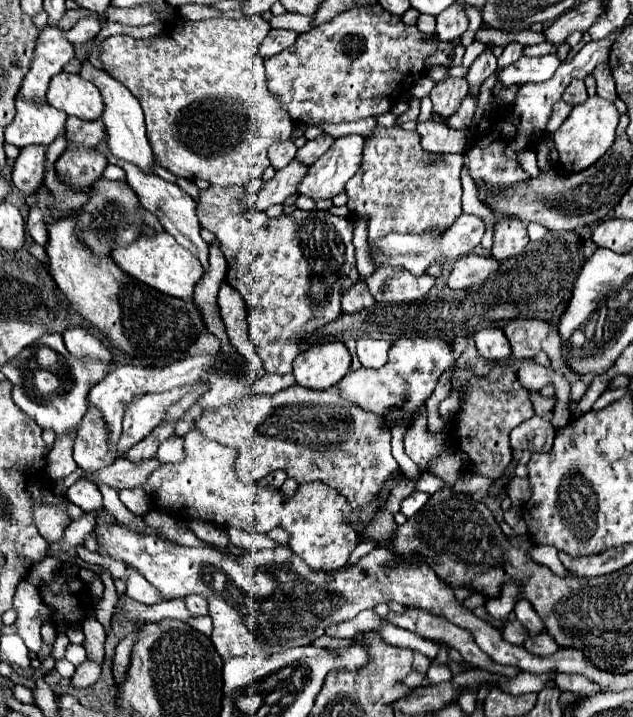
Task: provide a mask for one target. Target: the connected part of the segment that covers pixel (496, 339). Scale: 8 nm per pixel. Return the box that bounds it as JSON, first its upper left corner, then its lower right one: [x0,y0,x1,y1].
[475,326,511,360]

